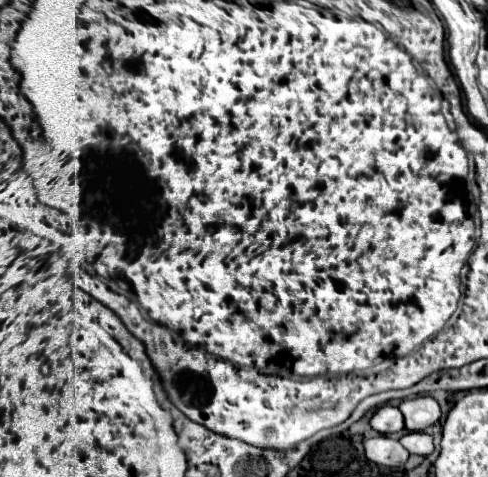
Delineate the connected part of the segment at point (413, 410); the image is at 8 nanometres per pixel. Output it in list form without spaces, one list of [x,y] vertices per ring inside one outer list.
[[[430,395],[404,399],[404,403],[400,403],[400,411],[408,431],[422,431],[440,419],[440,405]]]

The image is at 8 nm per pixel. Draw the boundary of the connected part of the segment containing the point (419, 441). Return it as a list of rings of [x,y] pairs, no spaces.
[[[406,433],[400,443],[414,455],[430,455],[434,451],[432,437],[426,433]]]

